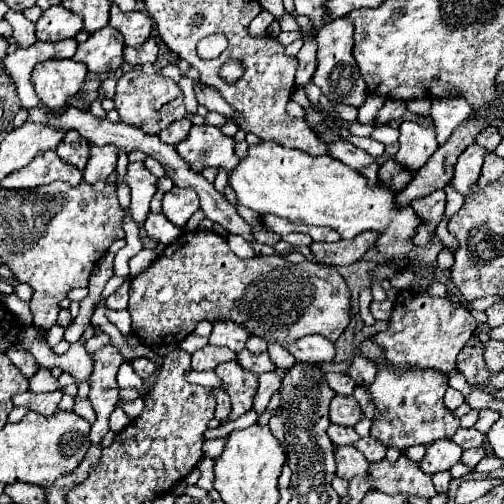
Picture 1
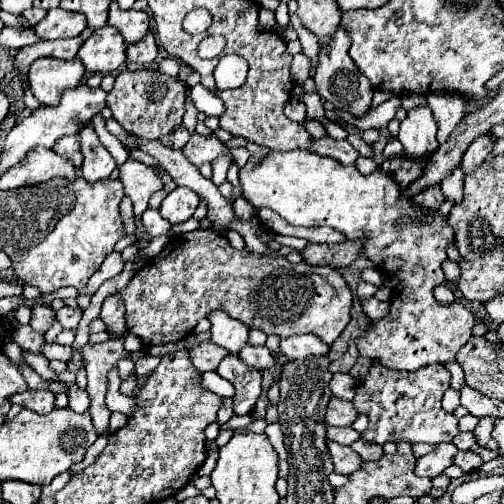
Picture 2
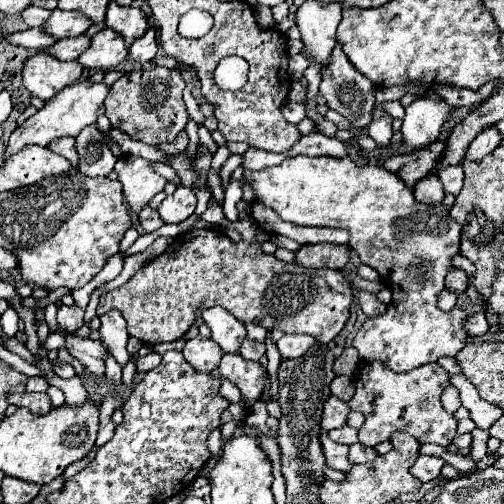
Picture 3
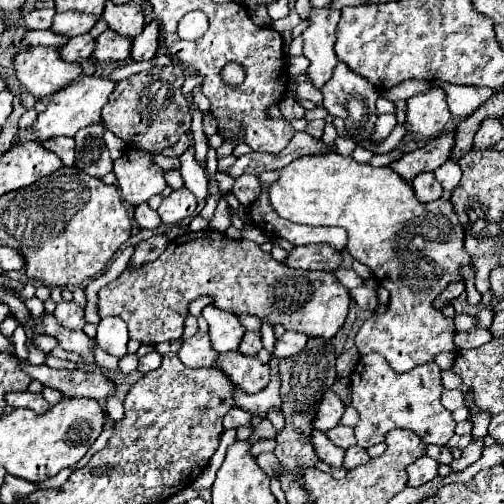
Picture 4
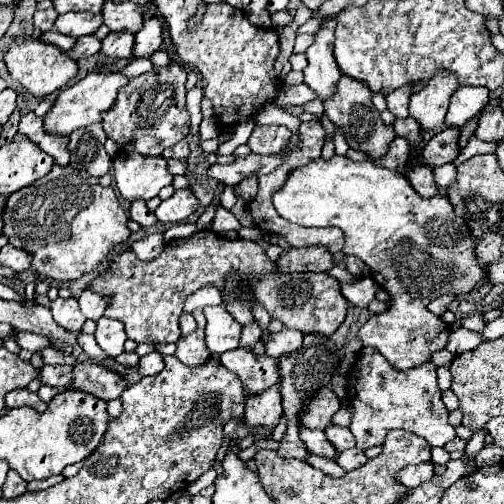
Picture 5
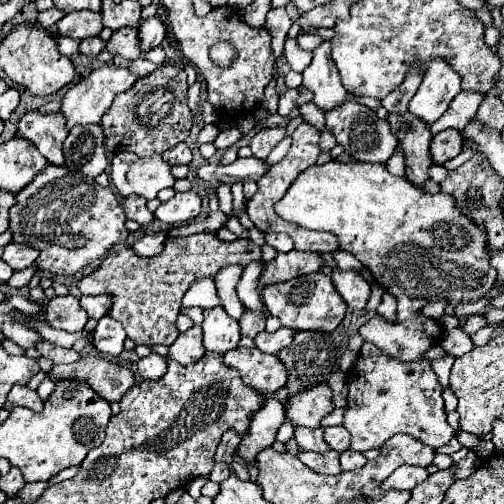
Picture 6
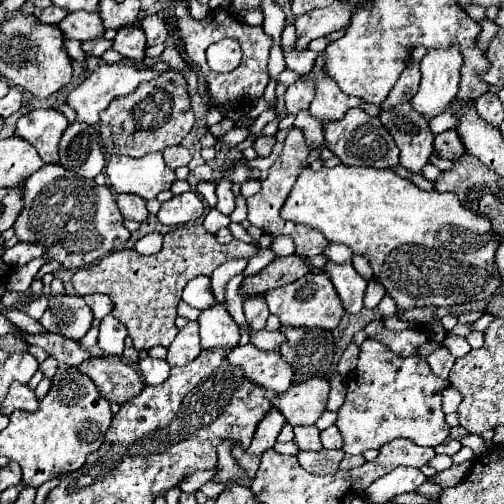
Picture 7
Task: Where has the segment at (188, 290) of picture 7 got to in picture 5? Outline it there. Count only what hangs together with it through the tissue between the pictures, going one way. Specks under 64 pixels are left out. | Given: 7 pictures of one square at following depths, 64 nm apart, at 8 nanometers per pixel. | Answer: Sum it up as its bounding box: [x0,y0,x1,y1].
[184,284,222,312]

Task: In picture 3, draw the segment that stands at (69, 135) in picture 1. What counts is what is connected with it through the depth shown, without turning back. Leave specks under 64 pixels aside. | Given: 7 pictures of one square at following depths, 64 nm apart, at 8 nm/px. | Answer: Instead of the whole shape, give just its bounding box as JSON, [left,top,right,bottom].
[48,136,78,166]

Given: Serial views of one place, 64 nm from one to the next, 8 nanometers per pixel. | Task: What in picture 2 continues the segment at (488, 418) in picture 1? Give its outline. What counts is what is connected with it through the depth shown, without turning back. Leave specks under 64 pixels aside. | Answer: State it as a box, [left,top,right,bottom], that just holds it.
[474,420,494,448]

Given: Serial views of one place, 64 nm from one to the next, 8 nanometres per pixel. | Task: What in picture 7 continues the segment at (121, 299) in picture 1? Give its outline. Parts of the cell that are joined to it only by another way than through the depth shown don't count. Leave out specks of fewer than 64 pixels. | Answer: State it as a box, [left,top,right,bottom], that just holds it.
[98,314,126,356]

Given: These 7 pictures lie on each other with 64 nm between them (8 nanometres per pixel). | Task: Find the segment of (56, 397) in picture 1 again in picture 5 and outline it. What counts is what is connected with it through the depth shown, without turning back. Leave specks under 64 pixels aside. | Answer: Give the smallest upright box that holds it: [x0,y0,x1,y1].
[6,388,48,412]

